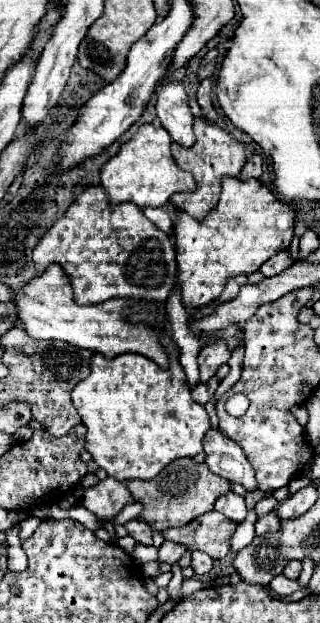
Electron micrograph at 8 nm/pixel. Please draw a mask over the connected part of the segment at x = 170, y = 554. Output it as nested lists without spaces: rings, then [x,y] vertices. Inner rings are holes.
[[[163,542],[163,546],[159,548],[159,558],[157,562],[167,562],[167,564],[175,564],[183,552],[187,552],[187,548],[181,548],[179,544],[173,544],[173,542]]]

